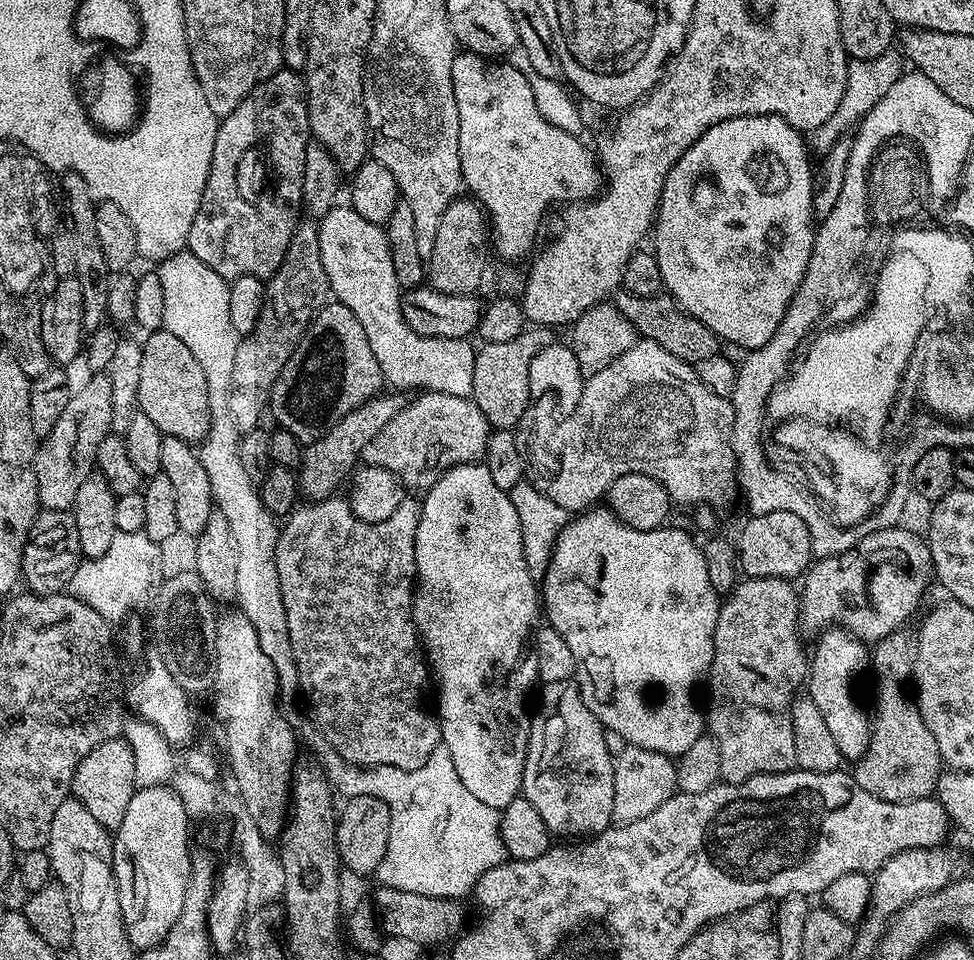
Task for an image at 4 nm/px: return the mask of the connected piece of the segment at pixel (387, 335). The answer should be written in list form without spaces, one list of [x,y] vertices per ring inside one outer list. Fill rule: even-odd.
[[[352,208],[348,212],[336,210],[336,272],[332,276],[336,276],[336,289],[331,295],[354,310],[354,318],[362,322],[366,342],[370,342],[384,379],[393,389],[420,388],[416,390],[471,397],[477,349],[471,348],[467,339],[423,336],[408,325],[400,305],[402,289],[394,278],[388,233],[381,225],[366,222]],[[360,232],[376,232],[372,236],[376,244],[360,244],[360,240],[368,240]],[[372,252],[376,252],[376,260],[368,260]]]

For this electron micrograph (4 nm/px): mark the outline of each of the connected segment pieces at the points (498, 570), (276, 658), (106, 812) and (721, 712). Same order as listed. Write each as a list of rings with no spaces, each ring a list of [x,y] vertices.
[[[484,462],[475,464],[459,464],[446,472],[440,473],[438,482],[427,489],[420,505],[420,521],[418,534],[414,538],[414,558],[416,559],[416,579],[412,593],[412,620],[416,624],[416,634],[422,638],[422,648],[430,665],[431,675],[436,680],[436,688],[440,691],[440,739],[442,747],[450,750],[450,758],[454,758],[454,770],[458,770],[458,778],[462,778],[462,786],[478,798],[478,802],[486,802],[486,806],[503,810],[514,798],[521,795],[524,787],[524,763],[528,753],[528,726],[530,723],[530,707],[528,708],[528,691],[532,683],[537,683],[536,654],[534,651],[534,629],[537,627],[536,615],[542,612],[542,600],[538,595],[538,582],[530,574],[526,566],[526,554],[522,554],[522,530],[518,526],[518,514],[514,510],[514,502],[507,491],[498,488],[490,470]]]
[[[187,250],[174,254],[170,258],[159,261],[158,271],[160,273],[160,281],[162,282],[162,290],[166,294],[166,314],[164,315],[163,331],[174,334],[174,338],[182,338],[182,343],[190,349],[190,354],[194,354],[194,358],[198,361],[198,366],[202,366],[202,374],[206,374],[206,394],[210,398],[210,428],[203,440],[198,445],[200,461],[202,466],[206,466],[206,474],[210,474],[210,486],[212,487],[213,501],[218,505],[218,511],[226,514],[226,522],[230,522],[230,531],[234,534],[234,543],[238,546],[238,582],[236,583],[236,599],[239,611],[246,614],[246,618],[250,618],[250,626],[254,626],[254,630],[258,632],[258,642],[262,645],[262,654],[266,654],[266,658],[270,658],[270,662],[274,662],[274,670],[280,679],[279,691],[300,692],[300,679],[296,676],[296,663],[294,662],[294,654],[290,650],[290,630],[286,630],[286,606],[282,606],[282,590],[278,582],[278,566],[276,565],[276,543],[280,537],[280,528],[275,515],[265,506],[260,499],[260,493],[257,485],[250,478],[250,474],[246,474],[246,470],[242,466],[242,458],[238,458],[238,446],[240,445],[240,437],[242,433],[234,426],[233,420],[230,419],[230,374],[234,371],[234,354],[238,354],[238,346],[240,345],[242,336],[234,330],[234,325],[230,322],[230,284],[229,281],[222,278],[222,274],[214,274],[214,270],[210,270],[210,266],[206,266],[206,262],[194,258],[194,254]]]
[[[125,739],[102,742],[94,746],[94,750],[90,750],[82,762],[78,762],[72,779],[71,795],[82,802],[86,810],[90,810],[90,815],[102,827],[114,830],[122,826],[122,818],[126,818],[126,806],[130,806],[130,798],[136,793],[134,766],[134,751]]]
[[[750,576],[741,579],[721,603],[712,639],[712,667],[706,676],[706,685],[712,691],[708,712],[706,708],[706,728],[718,742],[722,761],[720,778],[725,784],[741,784],[751,776],[790,772],[796,768],[790,701],[797,695],[796,687],[805,683],[810,660],[806,648],[804,652],[800,645],[800,598],[797,589],[792,587],[786,580]]]

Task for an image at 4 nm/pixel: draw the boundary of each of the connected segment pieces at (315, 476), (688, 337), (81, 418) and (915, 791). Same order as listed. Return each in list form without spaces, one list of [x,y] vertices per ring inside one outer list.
[[[392,390],[371,396],[363,406],[350,410],[350,414],[343,416],[333,428],[329,428],[323,436],[303,449],[298,469],[298,488],[303,495],[304,492],[308,495],[309,501],[327,499],[337,491],[336,487],[340,483],[343,485],[351,477],[374,434],[378,434],[382,426],[386,426],[386,422],[390,422],[394,414],[398,414],[404,407],[405,397],[400,396],[403,395]]]
[[[620,290],[615,293],[614,303],[616,309],[636,327],[637,333],[643,339],[658,342],[658,346],[662,346],[662,350],[670,350],[670,354],[674,354],[674,358],[682,358],[695,366],[698,362],[702,362],[702,358],[714,358],[721,355],[720,337],[715,336],[702,322],[698,322],[698,318],[685,312],[667,294],[642,298]]]
[[[106,374],[89,375],[89,380],[81,388],[77,387],[73,391],[70,402],[66,402],[66,410],[62,410],[54,430],[46,434],[39,441],[36,450],[36,461],[34,462],[34,474],[38,482],[38,498],[41,509],[62,510],[71,509],[74,497],[78,495],[78,490],[82,487],[82,482],[86,482],[88,476],[93,475],[96,462],[96,451],[102,438],[110,435],[112,428],[112,411],[110,410],[110,378]]]
[[[904,630],[891,632],[890,635],[875,641],[870,652],[870,668],[876,671],[876,701],[870,704],[870,742],[866,746],[866,754],[855,761],[854,775],[858,786],[866,790],[866,794],[874,794],[874,798],[882,798],[886,802],[910,802],[931,797],[936,791],[936,783],[940,780],[942,761],[938,742],[934,742],[934,734],[930,734],[930,726],[922,718],[922,714],[916,709],[913,697],[904,693],[904,683],[909,683],[914,672],[916,653],[914,640]]]

